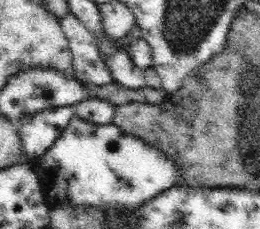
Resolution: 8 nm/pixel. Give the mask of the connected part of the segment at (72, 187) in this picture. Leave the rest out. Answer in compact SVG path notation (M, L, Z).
M77 115L71 117L71 122L61 132L61 135L55 140L53 146L48 148L39 158L36 158L33 162L35 172L39 177L40 182L42 183L42 191L45 194L45 203L49 208L53 207L67 207L69 204L75 204L77 206L95 206L95 208L101 208L107 204L107 206L127 206L127 210L137 209L143 202L149 202L155 196L159 195L164 190L171 188L173 185L178 184L178 164L174 164L172 158L169 158L162 150L151 146L146 141L143 141L141 138L135 137L127 132L124 132L120 127L117 127L114 123L110 124L94 124L90 121L83 120Z

